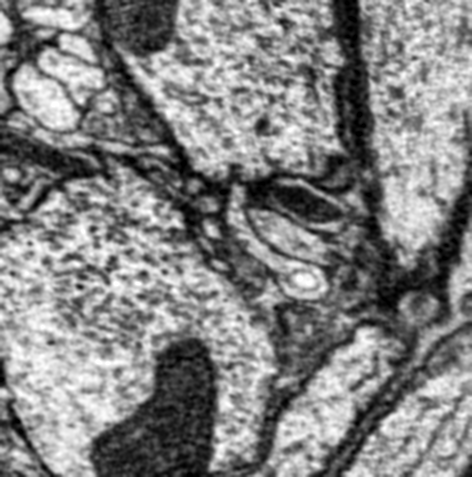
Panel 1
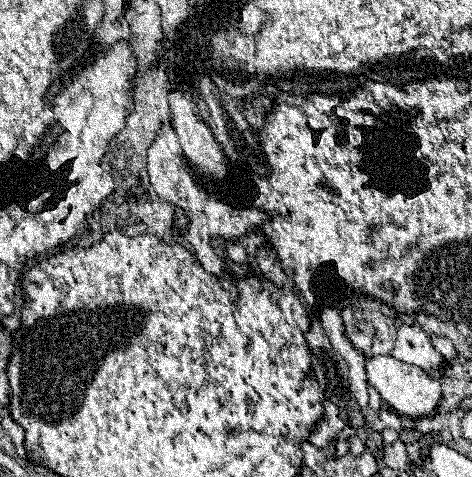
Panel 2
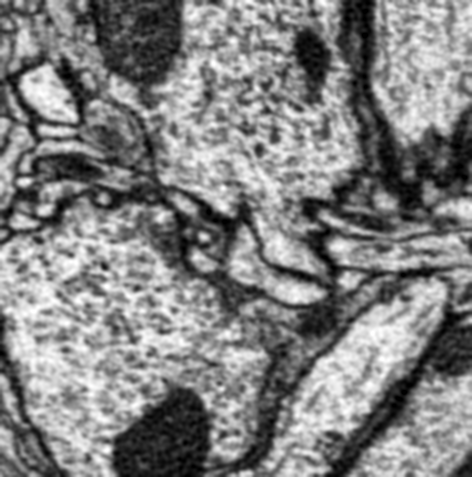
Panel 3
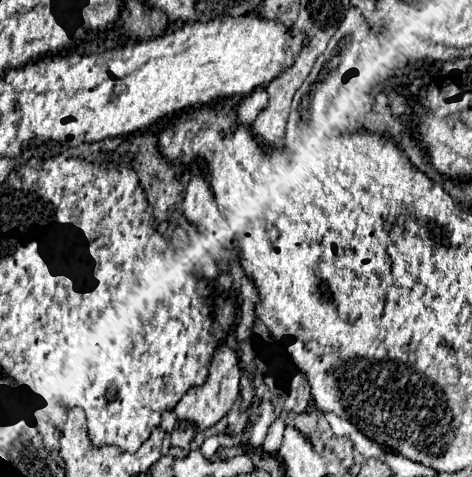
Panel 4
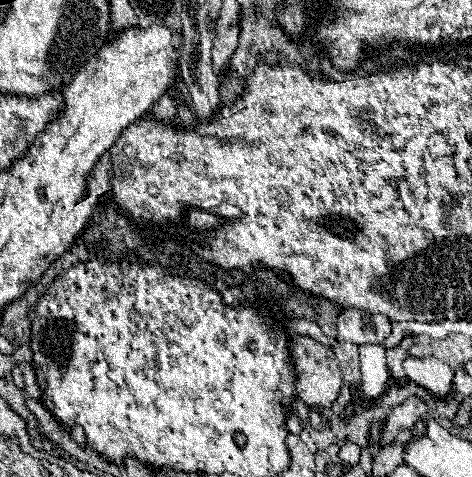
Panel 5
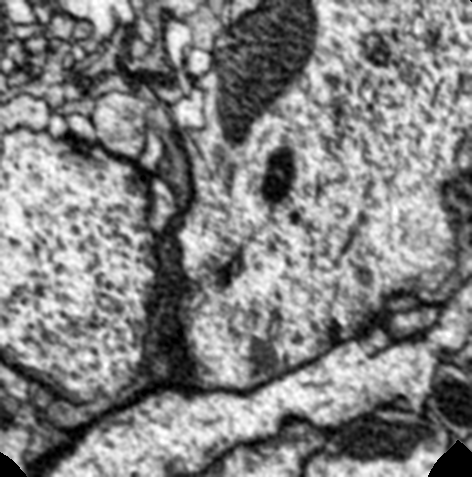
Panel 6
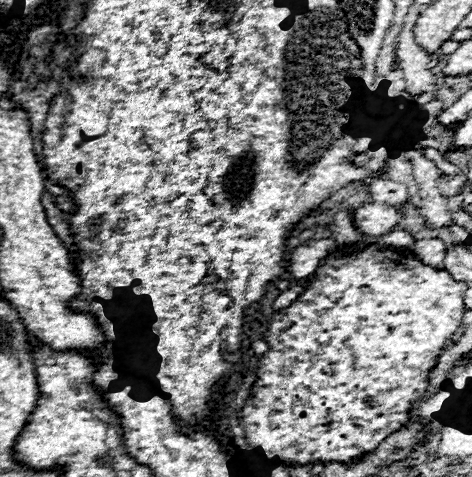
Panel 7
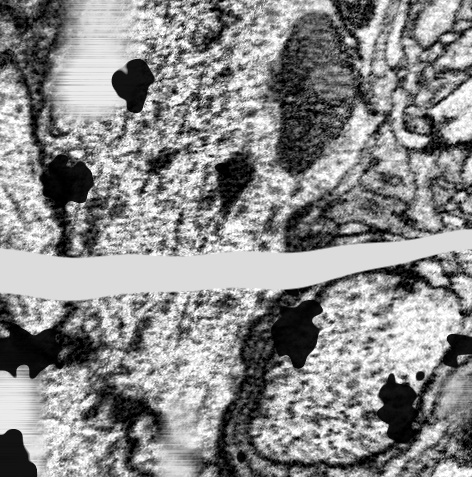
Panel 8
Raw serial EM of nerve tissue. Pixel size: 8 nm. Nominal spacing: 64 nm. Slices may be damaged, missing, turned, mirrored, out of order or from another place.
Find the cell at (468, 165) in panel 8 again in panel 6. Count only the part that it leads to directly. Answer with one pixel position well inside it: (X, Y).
(61, 27)

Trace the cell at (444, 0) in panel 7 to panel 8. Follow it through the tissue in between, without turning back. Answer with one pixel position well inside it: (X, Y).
(438, 16)

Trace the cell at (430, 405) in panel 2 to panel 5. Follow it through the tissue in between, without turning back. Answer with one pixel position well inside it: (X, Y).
(436, 378)

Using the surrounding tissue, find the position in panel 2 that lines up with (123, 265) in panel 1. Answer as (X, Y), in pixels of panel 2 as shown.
(242, 363)

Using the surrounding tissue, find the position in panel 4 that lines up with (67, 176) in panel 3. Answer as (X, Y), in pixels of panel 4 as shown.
(231, 411)

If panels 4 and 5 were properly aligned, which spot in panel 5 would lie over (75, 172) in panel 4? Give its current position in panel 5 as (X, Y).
(80, 269)

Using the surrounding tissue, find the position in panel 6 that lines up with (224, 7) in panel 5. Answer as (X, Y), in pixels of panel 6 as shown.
(467, 328)

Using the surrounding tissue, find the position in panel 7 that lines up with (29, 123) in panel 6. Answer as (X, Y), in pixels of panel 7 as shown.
(460, 256)

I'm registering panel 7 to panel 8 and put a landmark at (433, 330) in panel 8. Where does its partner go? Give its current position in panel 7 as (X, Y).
(433, 317)

